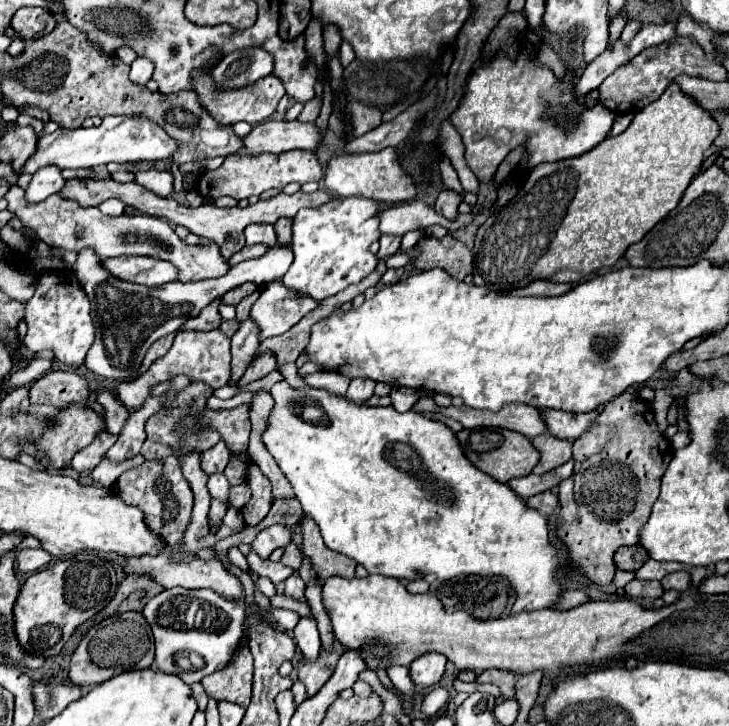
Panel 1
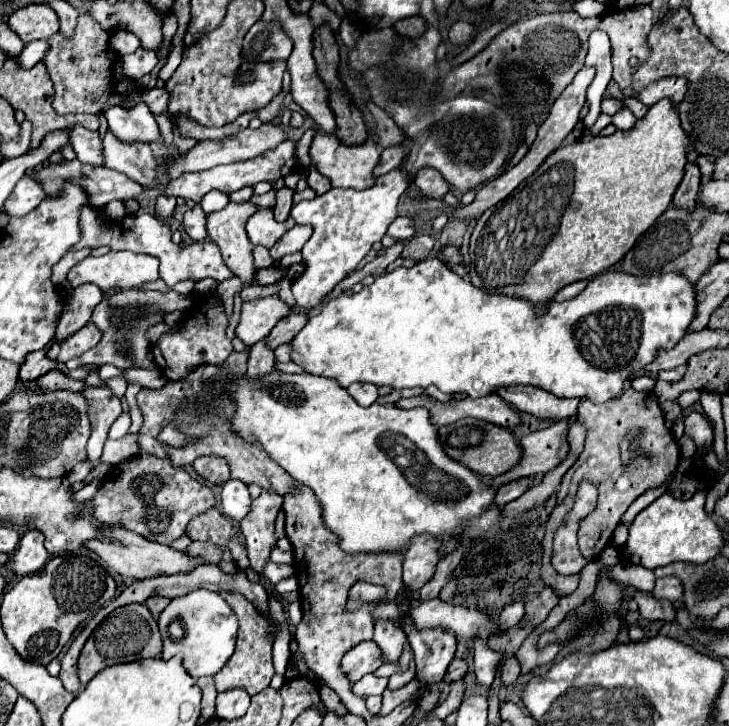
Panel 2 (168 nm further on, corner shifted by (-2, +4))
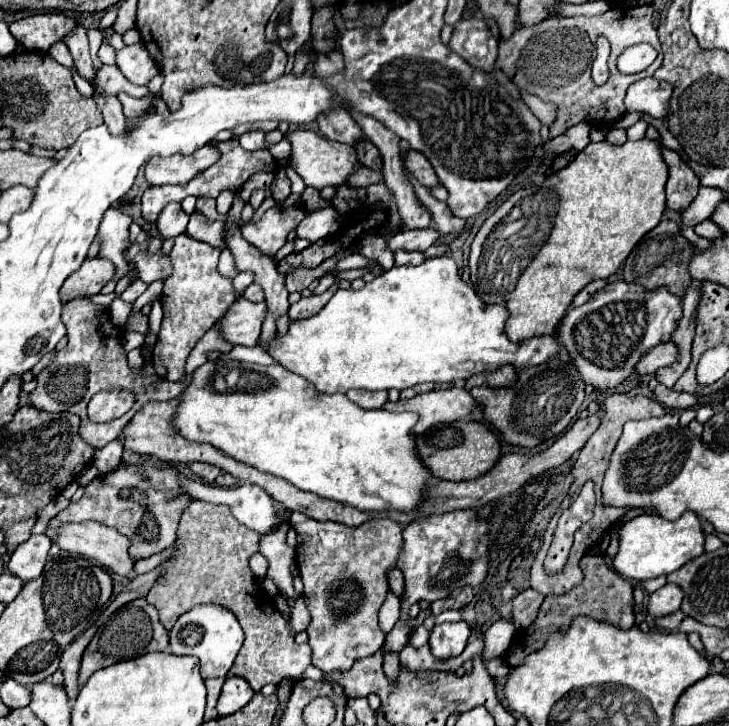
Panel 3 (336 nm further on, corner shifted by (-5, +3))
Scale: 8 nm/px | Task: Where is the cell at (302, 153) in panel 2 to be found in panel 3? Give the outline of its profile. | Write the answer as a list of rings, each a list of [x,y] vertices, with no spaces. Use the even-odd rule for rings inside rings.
[[[306,187],[301,195],[301,203],[309,211],[317,211],[319,209],[331,206],[331,203],[321,198],[319,190],[313,187]]]

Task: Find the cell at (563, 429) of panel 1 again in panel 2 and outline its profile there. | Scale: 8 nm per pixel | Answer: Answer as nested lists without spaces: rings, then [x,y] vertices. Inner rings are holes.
[[[532,386],[498,388],[496,394],[500,394],[510,404],[514,404],[520,412],[528,412],[538,420],[550,420],[550,422],[572,418],[580,402],[578,398],[556,398],[550,392]]]

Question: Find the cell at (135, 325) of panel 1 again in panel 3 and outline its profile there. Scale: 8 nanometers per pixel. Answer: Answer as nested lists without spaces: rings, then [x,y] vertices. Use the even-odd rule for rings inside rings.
[[[325,207],[305,215],[305,219],[297,227],[297,237],[315,243],[327,235],[333,235],[339,229],[339,223],[339,213],[333,207]]]

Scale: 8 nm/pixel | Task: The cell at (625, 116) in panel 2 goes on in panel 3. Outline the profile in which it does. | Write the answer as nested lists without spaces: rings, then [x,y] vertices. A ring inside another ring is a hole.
[[[639,121],[639,123],[635,123],[633,127],[627,129],[627,139],[631,139],[631,141],[639,141],[639,139],[643,139],[647,127],[649,127],[647,121]]]

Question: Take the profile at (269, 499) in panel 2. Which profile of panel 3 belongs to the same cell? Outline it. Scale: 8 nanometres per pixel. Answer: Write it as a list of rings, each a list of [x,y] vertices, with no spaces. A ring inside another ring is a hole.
[[[281,525],[279,529],[275,529],[269,535],[263,535],[261,539],[261,555],[267,557],[269,561],[269,571],[267,577],[277,581],[279,591],[287,597],[299,597],[293,589],[293,577],[289,573],[289,567],[295,563],[295,549],[289,549],[285,545],[285,535],[287,535],[289,525]]]

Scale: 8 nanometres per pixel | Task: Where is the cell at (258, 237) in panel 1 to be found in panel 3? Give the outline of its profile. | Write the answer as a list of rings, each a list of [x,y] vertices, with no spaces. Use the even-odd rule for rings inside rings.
[[[271,207],[267,209],[259,219],[245,221],[241,225],[243,237],[261,249],[265,255],[275,255],[285,243],[289,233],[299,225],[299,221],[305,217],[305,211],[295,207]]]

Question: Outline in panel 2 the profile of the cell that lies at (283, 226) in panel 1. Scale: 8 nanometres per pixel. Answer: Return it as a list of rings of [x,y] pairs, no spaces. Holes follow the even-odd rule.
[[[290,188],[278,190],[278,194],[276,194],[276,206],[274,206],[274,216],[276,216],[276,220],[284,222],[284,220],[290,216],[292,194],[294,194],[294,190],[290,190]]]

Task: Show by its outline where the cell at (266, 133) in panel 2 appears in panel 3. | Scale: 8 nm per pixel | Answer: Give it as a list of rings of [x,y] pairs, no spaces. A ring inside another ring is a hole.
[[[211,145],[197,149],[193,155],[171,155],[153,157],[145,165],[145,179],[149,185],[183,185],[191,181],[197,173],[211,167],[219,159],[219,151]]]

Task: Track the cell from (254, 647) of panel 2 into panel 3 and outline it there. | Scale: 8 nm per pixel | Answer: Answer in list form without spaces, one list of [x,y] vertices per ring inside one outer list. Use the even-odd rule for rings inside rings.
[[[193,501],[183,511],[175,541],[175,553],[169,557],[169,563],[161,565],[161,575],[147,595],[147,601],[157,607],[161,623],[171,631],[179,615],[191,611],[191,607],[203,603],[223,605],[239,619],[245,631],[245,643],[229,675],[247,679],[253,691],[303,675],[311,665],[311,647],[297,645],[295,635],[309,627],[311,617],[305,601],[297,599],[295,607],[291,607],[291,617],[285,619],[249,569],[249,559],[259,551],[261,535],[241,525],[227,505]]]

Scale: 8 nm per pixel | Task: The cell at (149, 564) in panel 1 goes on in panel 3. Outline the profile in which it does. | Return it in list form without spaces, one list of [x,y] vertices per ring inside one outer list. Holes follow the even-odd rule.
[[[83,521],[83,523],[69,523],[69,525],[61,525],[57,529],[57,537],[53,539],[55,545],[59,545],[63,551],[69,551],[69,553],[77,553],[85,559],[89,559],[91,563],[99,565],[99,567],[105,567],[117,575],[129,575],[133,571],[133,565],[135,565],[135,559],[131,561],[129,557],[129,545],[131,541],[121,535],[119,531],[107,527],[107,525],[101,525],[101,523],[95,523],[95,521]]]

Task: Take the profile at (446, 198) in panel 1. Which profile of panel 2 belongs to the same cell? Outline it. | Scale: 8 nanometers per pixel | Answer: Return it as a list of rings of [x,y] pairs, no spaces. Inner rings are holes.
[[[422,168],[418,172],[414,184],[424,196],[436,198],[436,200],[442,200],[446,196],[446,192],[450,192],[450,184],[434,168]]]

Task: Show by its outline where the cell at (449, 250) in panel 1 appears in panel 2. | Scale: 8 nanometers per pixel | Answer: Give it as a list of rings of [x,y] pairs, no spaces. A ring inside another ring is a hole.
[[[442,246],[442,262],[444,262],[448,268],[454,268],[454,266],[462,264],[460,250],[458,250],[456,246]]]

